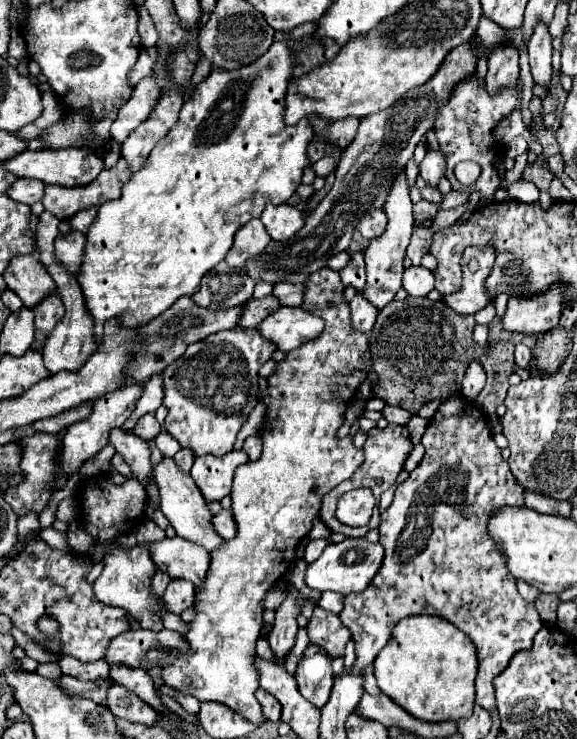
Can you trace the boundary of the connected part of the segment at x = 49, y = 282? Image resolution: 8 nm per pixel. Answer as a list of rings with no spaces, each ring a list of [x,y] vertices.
[[[36,254],[10,258],[6,272],[2,274],[8,288],[18,294],[24,306],[34,308],[42,298],[56,292],[54,280],[46,274],[46,268],[38,262]]]

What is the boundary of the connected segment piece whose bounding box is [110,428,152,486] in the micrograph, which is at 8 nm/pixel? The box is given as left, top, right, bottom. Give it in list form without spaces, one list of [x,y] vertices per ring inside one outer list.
[[[122,428],[112,430],[110,444],[116,448],[116,452],[130,464],[132,478],[136,478],[142,486],[148,484],[152,476],[150,466],[150,448],[146,442],[142,442],[138,436],[124,432]]]

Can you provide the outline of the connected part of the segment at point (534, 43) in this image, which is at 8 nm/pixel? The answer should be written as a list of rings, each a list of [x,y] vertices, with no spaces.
[[[538,22],[534,26],[534,34],[528,42],[528,52],[530,52],[530,70],[534,76],[534,82],[546,86],[552,74],[552,66],[550,66],[552,36],[548,32],[548,24]]]

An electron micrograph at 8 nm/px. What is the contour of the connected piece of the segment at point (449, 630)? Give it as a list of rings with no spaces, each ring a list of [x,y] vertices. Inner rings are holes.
[[[430,614],[402,618],[394,626],[388,644],[374,660],[374,674],[380,690],[410,716],[424,722],[470,718],[476,672],[478,658],[472,640],[448,620]]]

